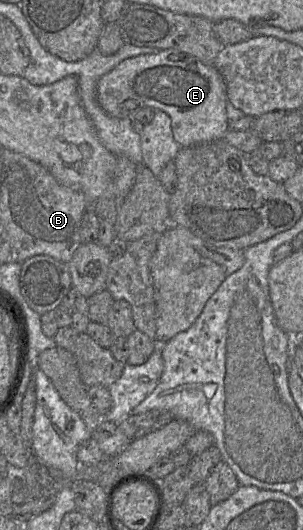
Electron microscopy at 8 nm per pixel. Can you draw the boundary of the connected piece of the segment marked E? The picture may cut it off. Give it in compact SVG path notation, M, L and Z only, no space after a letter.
M175 49L123 60L99 79L97 101L108 115L117 118L131 116L134 110L141 107L162 110L170 116L173 137L181 147L224 139L230 130L226 113L227 88L222 75L214 65L205 65L196 57Z

